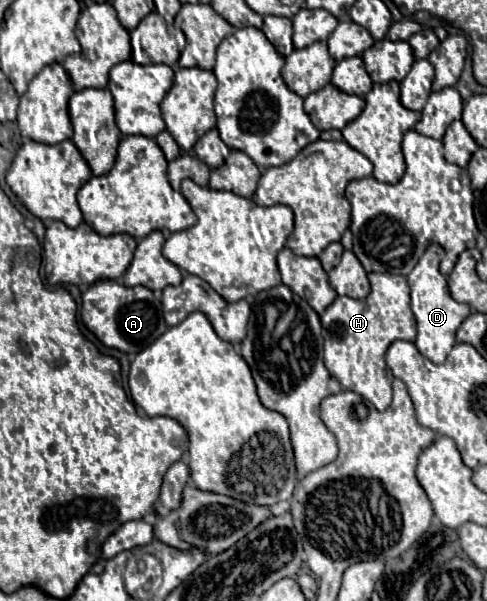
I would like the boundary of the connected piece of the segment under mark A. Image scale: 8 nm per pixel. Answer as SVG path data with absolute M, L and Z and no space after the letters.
M101 280L87 288L83 294L81 320L99 338L99 342L125 354L145 350L151 342L155 342L155 338L159 338L159 334L167 330L161 314L161 302L155 298L155 294L145 286L127 288L117 280Z

